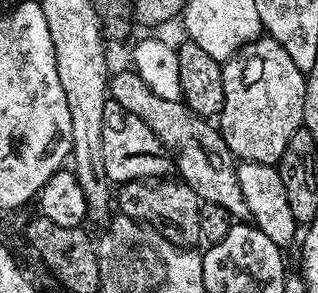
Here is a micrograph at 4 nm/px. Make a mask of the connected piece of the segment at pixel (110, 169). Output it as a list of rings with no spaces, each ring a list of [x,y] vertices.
[[[106,99],[103,106],[103,170],[113,182],[153,182],[174,171],[175,164],[163,151],[161,140],[133,112],[128,112],[113,99]]]

